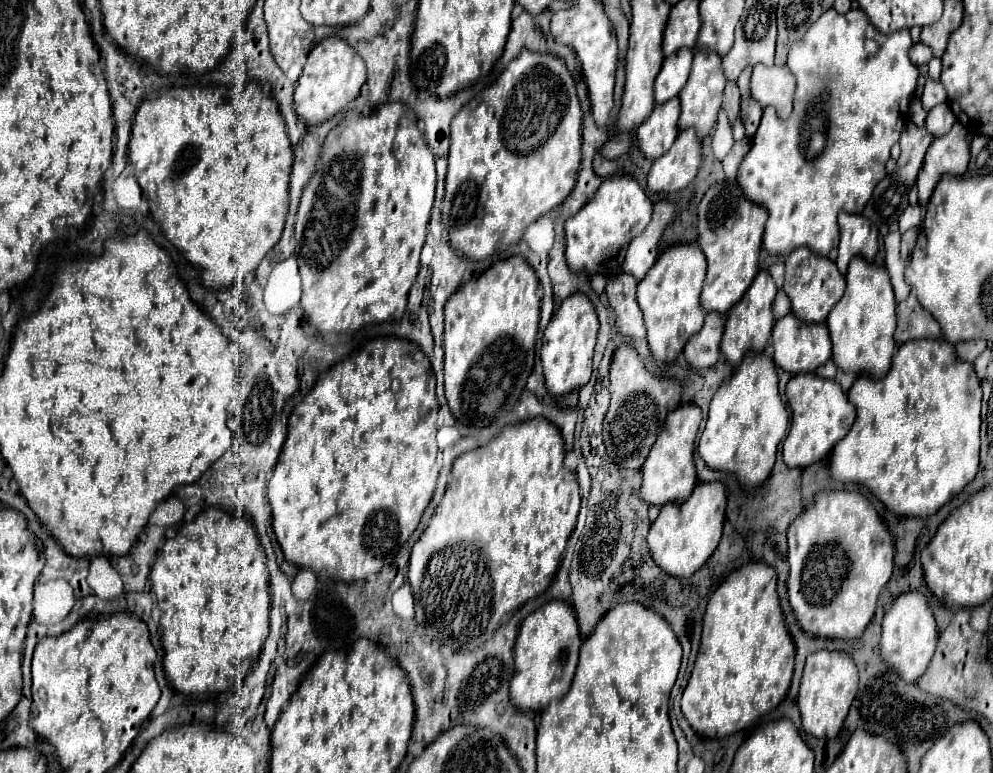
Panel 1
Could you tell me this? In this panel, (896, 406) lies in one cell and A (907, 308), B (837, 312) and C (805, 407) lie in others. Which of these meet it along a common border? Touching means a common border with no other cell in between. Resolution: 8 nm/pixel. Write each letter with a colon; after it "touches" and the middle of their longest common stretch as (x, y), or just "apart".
A: touches (919, 338)
B: touches (886, 373)
C: touches (850, 427)

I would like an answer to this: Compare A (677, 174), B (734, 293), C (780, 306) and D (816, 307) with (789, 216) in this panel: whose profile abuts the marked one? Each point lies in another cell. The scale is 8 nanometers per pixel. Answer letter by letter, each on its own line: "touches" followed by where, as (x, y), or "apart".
A: apart
B: touches (755, 202)
C: apart
D: touches (810, 250)

